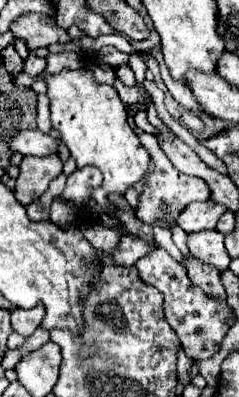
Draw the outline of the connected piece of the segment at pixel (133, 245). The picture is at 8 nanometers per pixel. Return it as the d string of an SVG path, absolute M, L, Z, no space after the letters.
M121 236L121 244L117 250L111 252L111 256L115 258L115 264L123 264L123 266L131 266L135 264L139 258L147 256L149 252L153 252L155 248L159 248L159 244L153 240L153 242L147 242L147 240L141 240L139 236Z

